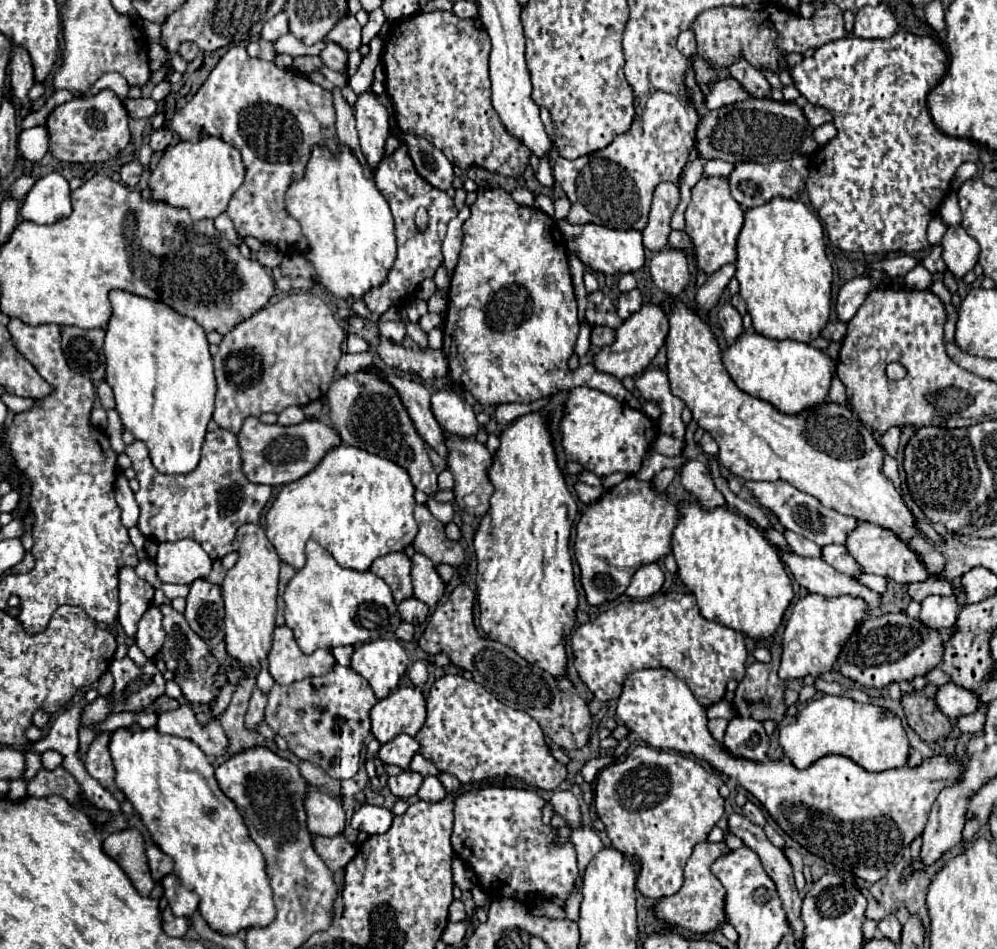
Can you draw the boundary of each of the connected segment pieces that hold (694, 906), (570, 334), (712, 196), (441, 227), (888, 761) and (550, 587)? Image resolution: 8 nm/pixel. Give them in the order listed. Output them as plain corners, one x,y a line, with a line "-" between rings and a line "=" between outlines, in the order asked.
703,841
697,843
693,847
693,855
689,857
687,865
685,865
685,881
683,887
671,895
671,897
661,897
655,905
653,905
653,913
655,917
665,923
667,927
683,927
691,933
711,933
711,931
719,931
719,927
727,921
725,917
725,887
721,885
721,881
711,873
711,863
723,855
731,853
729,847
725,845
725,841
719,843
711,843
711,841
=
501,187
479,189
477,201
471,205
471,217
463,225
463,247
451,279
447,317
443,321
443,351
453,381
463,385
481,405
531,403
585,385
615,399
619,397
621,403
633,409
641,409
639,401
617,377
597,373
591,365
577,367
575,371
569,369
567,363
575,351
577,333
579,319
567,265
567,247
555,221
541,209
517,205
511,193
=
705,177
695,183
691,189
691,201
685,211
687,227
685,231
691,235
697,249
697,269
703,273
713,273
721,265
735,263
737,259
737,235
743,227
745,209
731,197
729,179
727,177
=
403,141
395,153
385,157
381,165
373,169
373,173
377,189
383,193
391,207
397,233
397,257
387,275
387,281
363,295
363,303
369,307
369,311
375,315
383,315
389,307
395,307
395,303
401,303
405,297
409,297
423,279
435,275
437,267
443,261
441,241
445,239
447,223
457,215
457,209
453,205
453,199
445,191
435,189
415,171
415,165
=
833,695
809,701
793,725
779,729
779,743
787,759
799,769
825,755
845,755
867,771
887,771
903,767
911,749
903,723
895,713
873,703
857,703
=
529,413
519,419
501,435
499,453
493,457
493,465
487,471
495,493
491,507
481,519
475,533
477,555
477,599
483,631
503,645
515,649
525,661
551,673
553,677
567,675
567,651
565,639
573,631
577,615
577,589
573,563
569,555
571,525
577,517
577,503
571,497
565,479
557,467
551,435
545,425
545,415

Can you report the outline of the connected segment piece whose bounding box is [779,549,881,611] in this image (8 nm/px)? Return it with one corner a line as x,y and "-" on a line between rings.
779,549
779,553
781,553
783,563
793,573
795,581
811,593
819,593
819,595
825,595
825,597
837,597
837,595
863,597
869,605
869,611
873,611
881,603
879,593
867,589
865,585
861,585
853,577
835,571
823,559
801,557
793,551
781,551
781,549

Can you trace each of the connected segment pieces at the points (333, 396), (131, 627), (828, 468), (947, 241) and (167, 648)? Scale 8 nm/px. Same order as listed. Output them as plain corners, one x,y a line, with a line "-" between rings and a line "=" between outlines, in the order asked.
359,369
357,373
343,375
329,385
325,397
329,401
329,415
333,427
339,431
343,443
397,463
409,473
415,489
421,489
427,495
435,495
439,491
437,473
433,471
425,441
417,433
411,417
407,415
399,393
381,375
373,373
371,369
=
131,567
119,573
119,625
129,639
135,639
137,623
151,607
153,587
141,579
=
683,301
663,303
661,307
669,319
665,347
671,393
685,401
697,425
713,435
719,443
717,457
733,475
753,481
789,481
799,491
817,497
829,509
895,531
919,555
929,575
921,583
909,583
909,597
917,603
929,595
953,595
961,601
961,587
941,579
947,565
945,557
917,529
911,509
905,505
893,481
883,475
883,451
873,439
871,429
849,407
825,403
799,415
785,415
771,403
743,393
725,371
719,343
709,325
=
951,225
941,245
943,245
943,261
957,279
961,279
977,265
981,251
979,243
971,235
967,235
967,231
961,225
=
161,605
159,609
165,615
163,629
167,633
167,639
165,639
163,649
161,649
163,661
167,665
167,671
171,671
175,675
173,681
181,687
183,699
189,701
191,705
211,705
211,703
215,703
215,699
219,697
219,687
215,687
215,677
217,677
219,667
221,667
219,661
209,651
205,641
189,627
187,619
181,613
177,613
169,605

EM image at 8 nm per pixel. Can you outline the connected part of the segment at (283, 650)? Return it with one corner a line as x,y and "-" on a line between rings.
287,625
275,627
273,649
269,653
269,673
279,685
289,685
305,677
325,675
333,669
335,657
329,649
317,649
313,655
305,655

